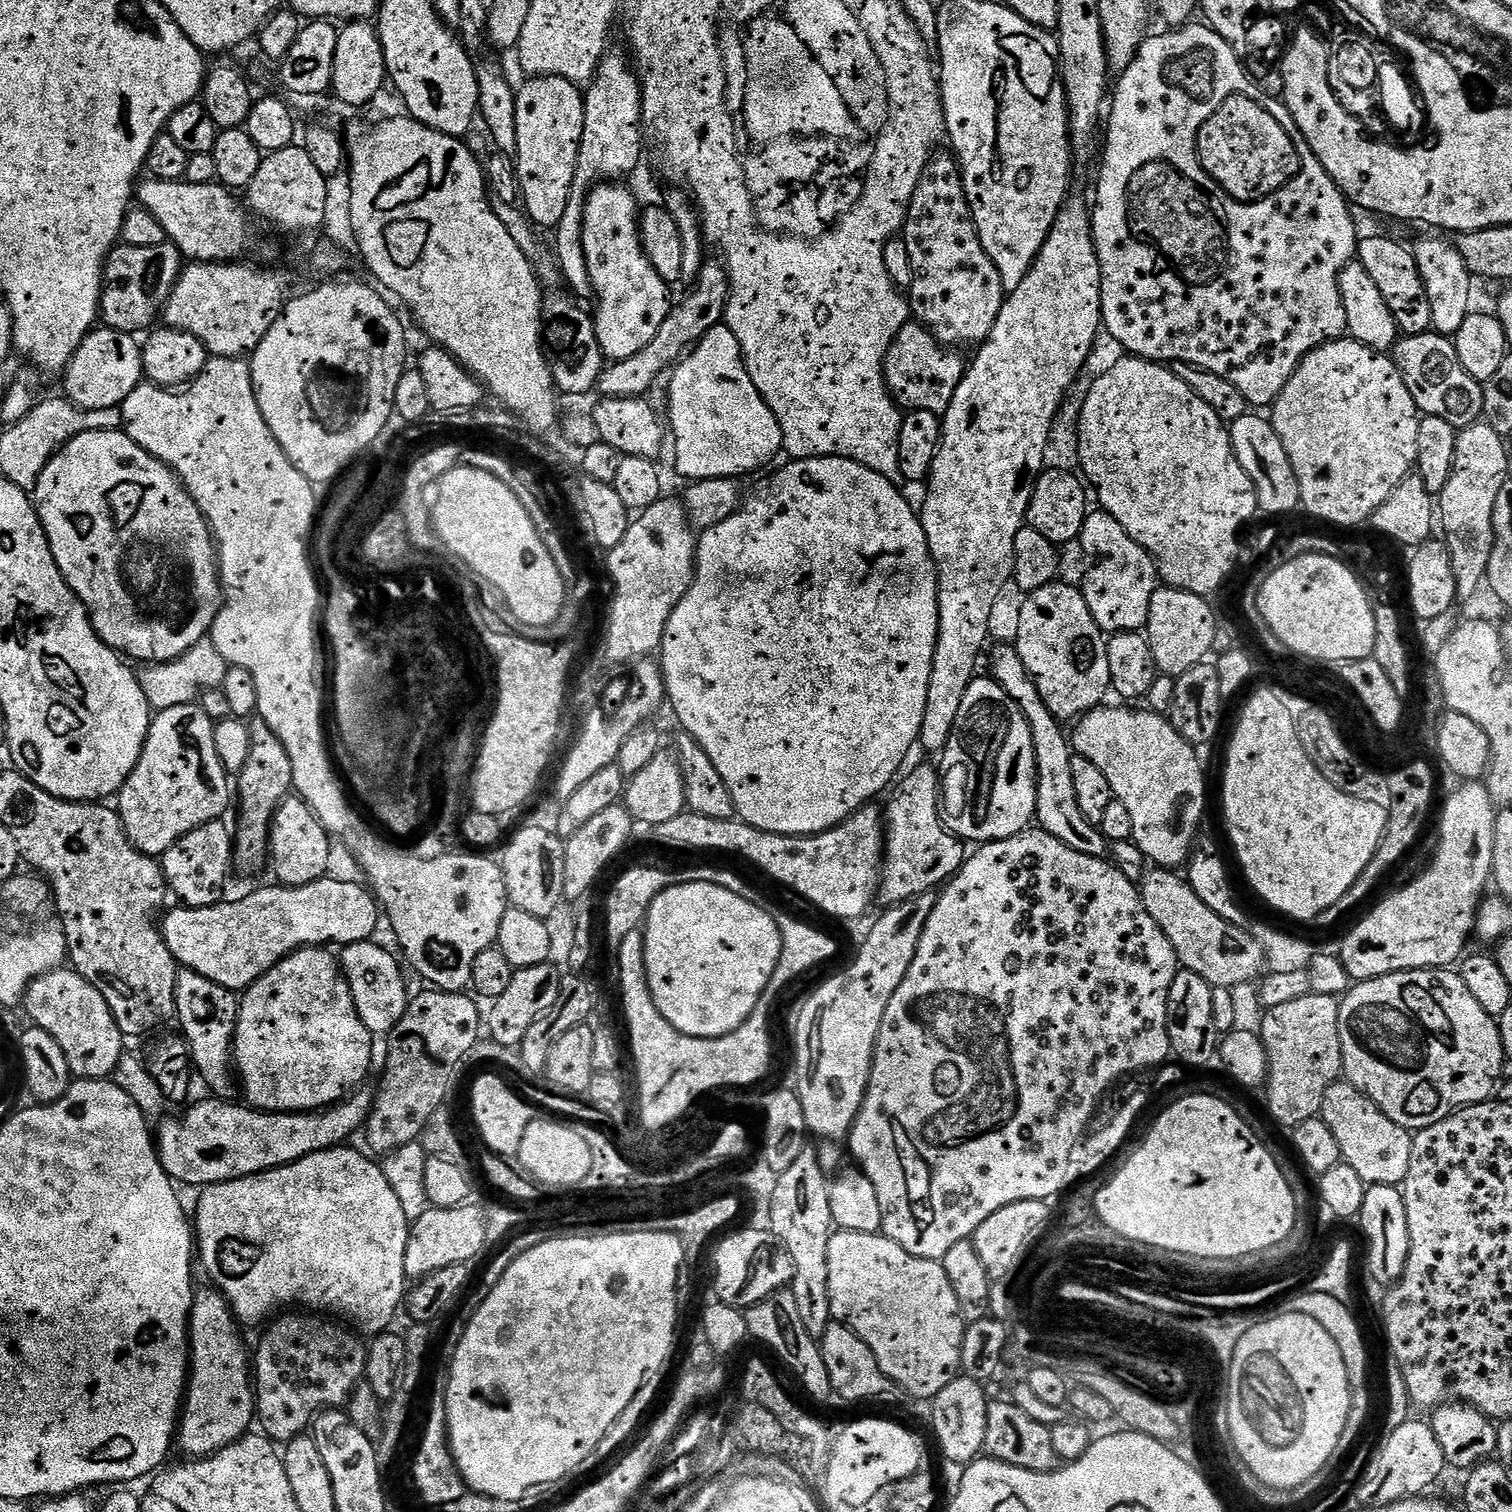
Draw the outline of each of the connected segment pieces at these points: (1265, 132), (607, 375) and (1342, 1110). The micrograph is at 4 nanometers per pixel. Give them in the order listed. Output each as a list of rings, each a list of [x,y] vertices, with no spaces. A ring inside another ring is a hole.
[[[1231,96],[1226,98],[1226,102],[1222,102],[1222,106],[1218,106],[1218,110],[1204,123],[1202,130],[1198,130],[1196,153],[1206,174],[1210,174],[1210,178],[1214,178],[1214,182],[1218,182],[1218,186],[1222,186],[1226,194],[1230,194],[1230,198],[1243,204],[1265,200],[1300,173],[1300,159],[1294,150],[1294,142],[1290,142],[1290,134],[1282,130],[1276,113],[1251,96]]]
[[[705,259],[702,270],[698,274],[698,282],[687,289],[688,297],[680,305],[673,307],[668,313],[666,322],[658,326],[658,334],[638,354],[631,358],[609,363],[604,373],[600,376],[598,392],[601,397],[605,396],[639,396],[652,388],[652,383],[660,375],[667,373],[670,366],[685,355],[686,350],[691,349],[696,341],[700,340],[712,329],[715,324],[724,319],[724,311],[728,305],[728,270],[719,259]]]
[[[1337,1082],[1326,1090],[1326,1098],[1322,1098],[1322,1110],[1319,1119],[1330,1126],[1330,1134],[1338,1141],[1340,1158],[1345,1164],[1358,1173],[1358,1178],[1366,1186],[1374,1184],[1403,1185],[1406,1170],[1410,1170],[1410,1146],[1413,1133],[1407,1128],[1398,1126],[1366,1094],[1362,1094],[1347,1082]]]

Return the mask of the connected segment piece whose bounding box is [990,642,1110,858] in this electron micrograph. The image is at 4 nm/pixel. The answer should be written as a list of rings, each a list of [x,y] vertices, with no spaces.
[[[1015,643],[1000,644],[993,650],[990,676],[998,686],[1002,686],[1002,690],[1006,690],[1006,694],[1010,694],[1010,698],[1014,698],[1018,710],[1022,710],[1030,726],[1030,738],[1034,742],[1036,759],[1035,823],[1043,831],[1058,838],[1058,842],[1066,842],[1070,850],[1078,850],[1078,854],[1107,857],[1110,852],[1109,841],[1104,839],[1099,827],[1086,822],[1082,810],[1078,810],[1078,798],[1074,794],[1074,774],[1070,771],[1070,762],[1074,753],[1069,733],[1065,725],[1048,709],[1046,702],[1042,702],[1042,694],[1038,694],[1026,666],[1022,666],[1022,658],[1018,654]]]

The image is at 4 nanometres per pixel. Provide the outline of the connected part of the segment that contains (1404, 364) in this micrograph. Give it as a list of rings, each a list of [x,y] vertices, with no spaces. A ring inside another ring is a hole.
[[[1433,330],[1417,336],[1404,336],[1397,339],[1394,349],[1395,359],[1414,398],[1417,413],[1434,418],[1446,418],[1450,426],[1457,430],[1470,427],[1484,415],[1484,385],[1481,381],[1466,374],[1462,362],[1456,353],[1456,345],[1449,337]]]

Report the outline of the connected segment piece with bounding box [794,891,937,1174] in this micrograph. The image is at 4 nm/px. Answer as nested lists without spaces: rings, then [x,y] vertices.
[[[935,891],[923,892],[901,904],[885,907],[884,913],[877,918],[876,925],[869,930],[856,961],[845,972],[840,972],[837,976],[830,977],[825,984],[818,985],[800,1008],[800,1017],[796,1020],[794,1091],[802,1102],[802,1114],[806,1114],[809,1133],[815,1139],[817,1136],[821,1140],[821,1144],[815,1145],[816,1161],[820,1164],[821,1172],[825,1174],[835,1173],[841,1167],[840,1159],[846,1156],[844,1143],[852,1133],[858,1110],[862,1110],[862,1102],[866,1098],[872,1073],[872,1059],[876,1053],[876,1039],[882,1026],[882,1014],[886,1014],[886,1006],[890,1006],[894,990],[902,986],[910,970],[910,962],[914,962],[914,954],[918,950],[922,930],[926,926],[926,918],[930,918],[934,910],[936,897]]]

